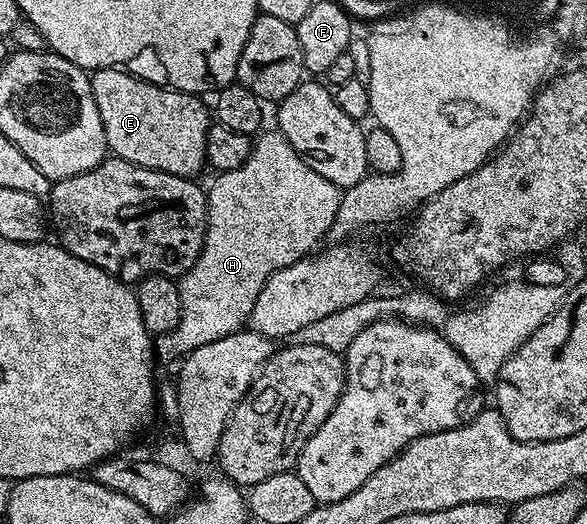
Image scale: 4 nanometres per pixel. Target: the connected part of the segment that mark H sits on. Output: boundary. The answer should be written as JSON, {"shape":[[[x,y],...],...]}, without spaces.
{"shape":[[[278,130],[266,131],[254,140],[249,157],[245,165],[241,165],[241,169],[216,174],[215,184],[206,188],[207,232],[203,238],[203,248],[187,274],[178,280],[180,323],[166,335],[154,340],[153,350],[160,364],[171,363],[176,358],[175,363],[199,346],[244,330],[253,313],[257,293],[261,293],[265,281],[269,281],[273,273],[312,254],[316,250],[315,246],[324,242],[327,231],[337,217],[340,188],[325,181],[321,173],[309,169],[309,165],[305,165],[293,145],[289,145],[289,141],[285,141]]]}

